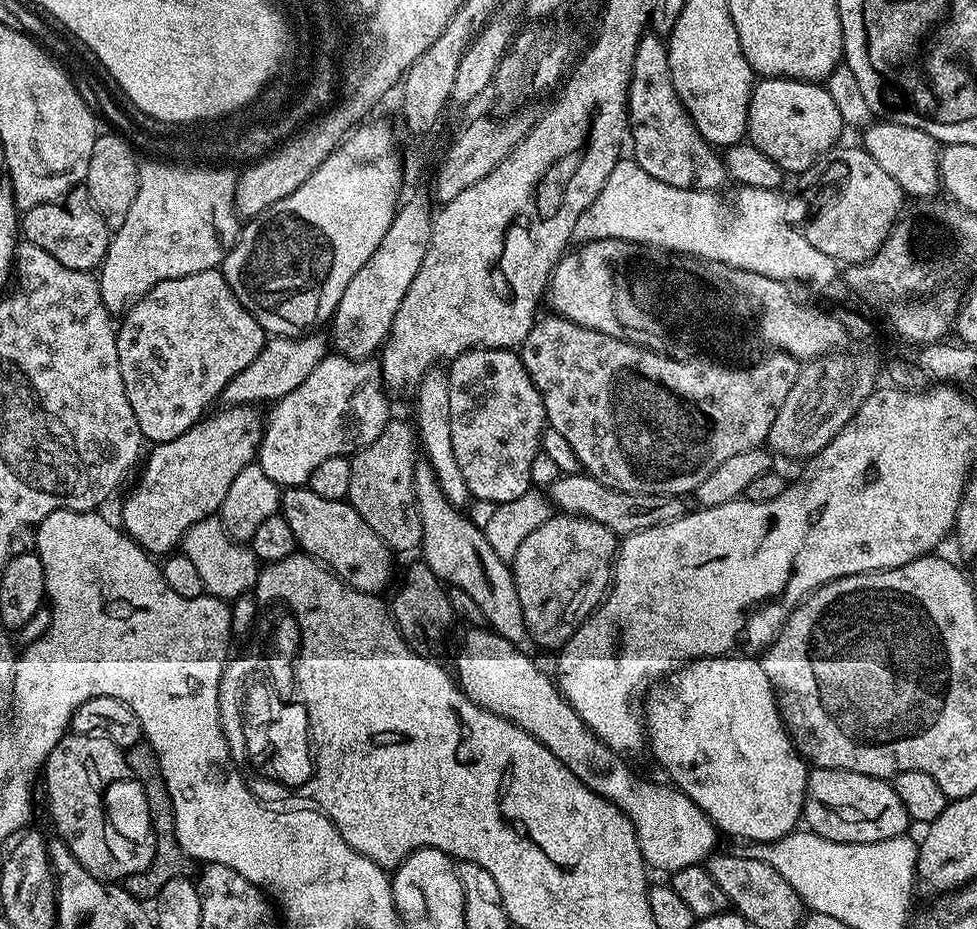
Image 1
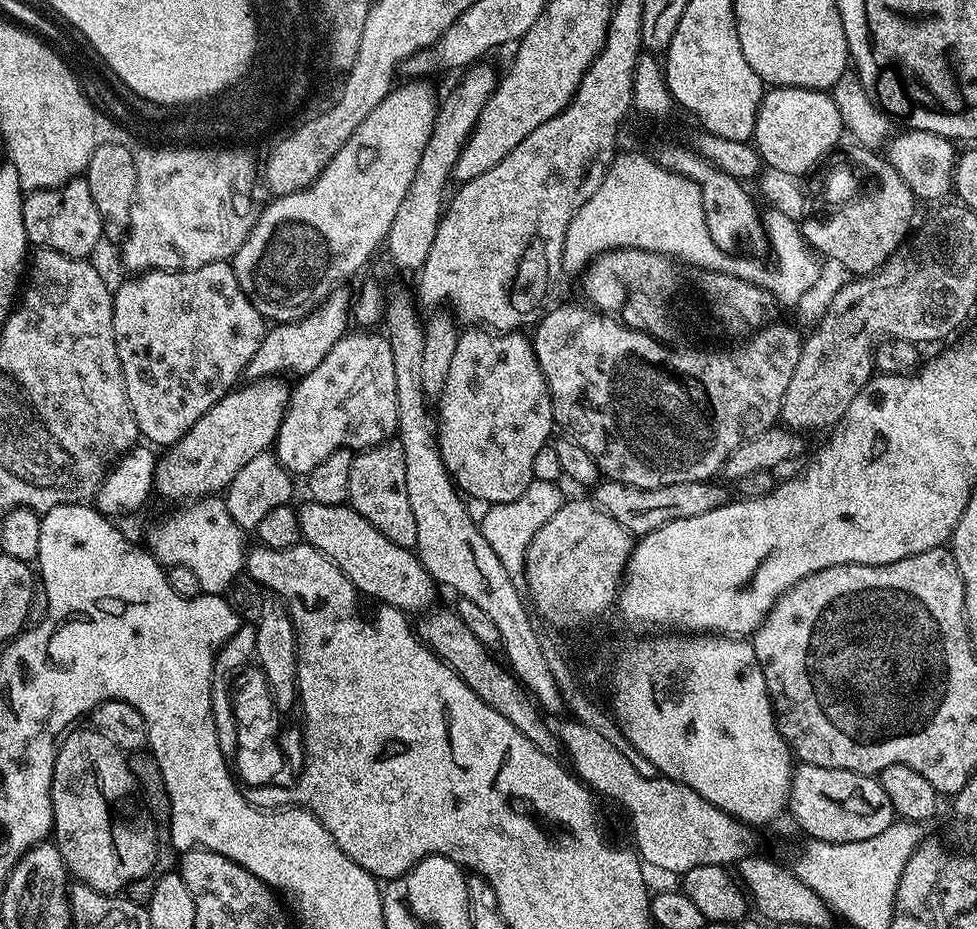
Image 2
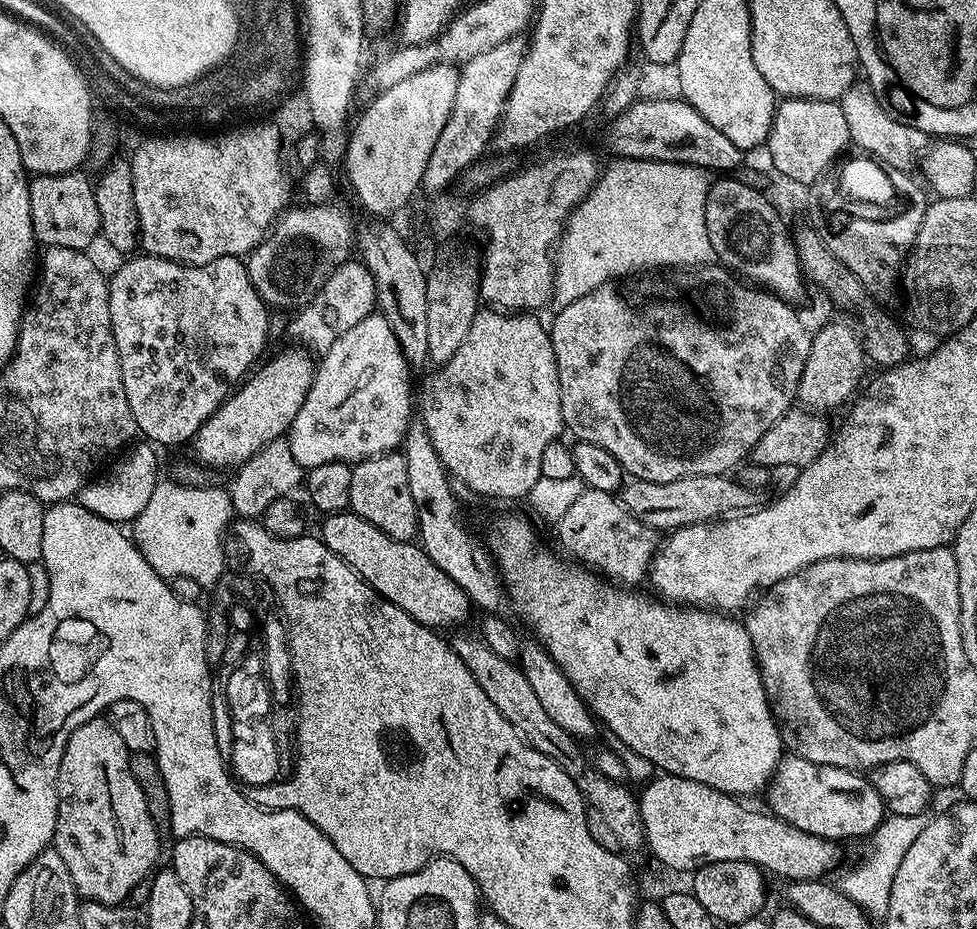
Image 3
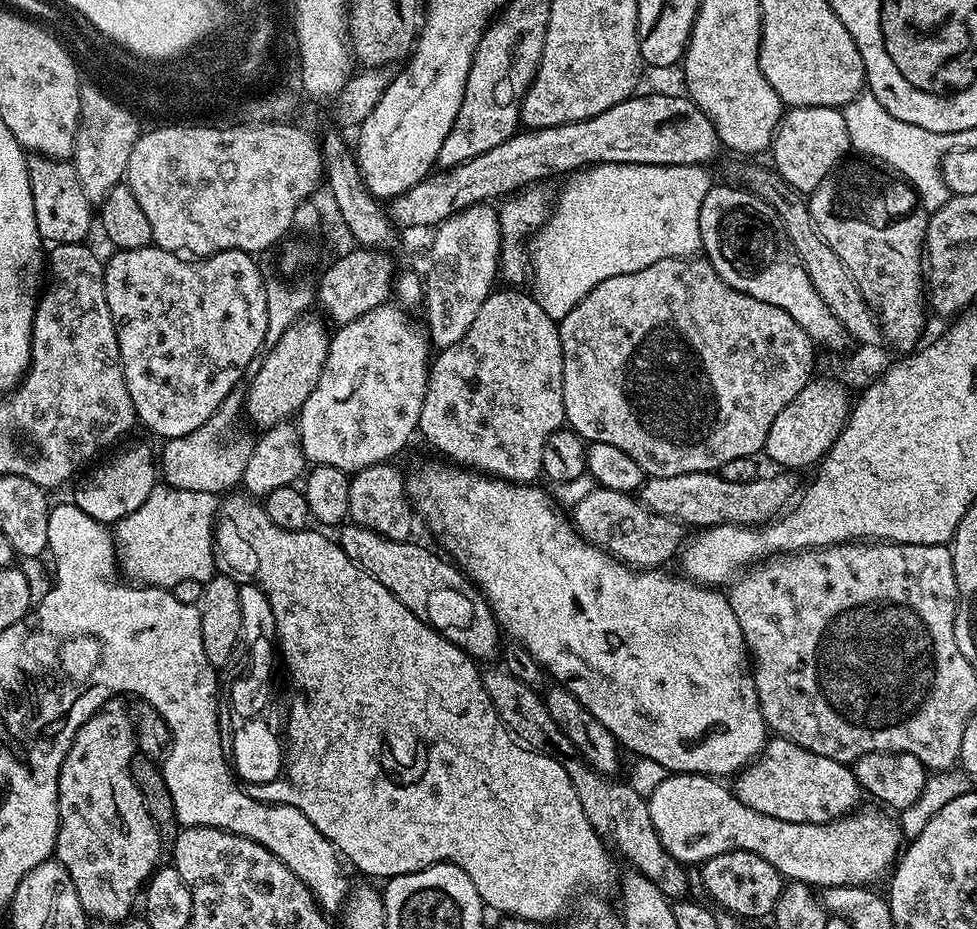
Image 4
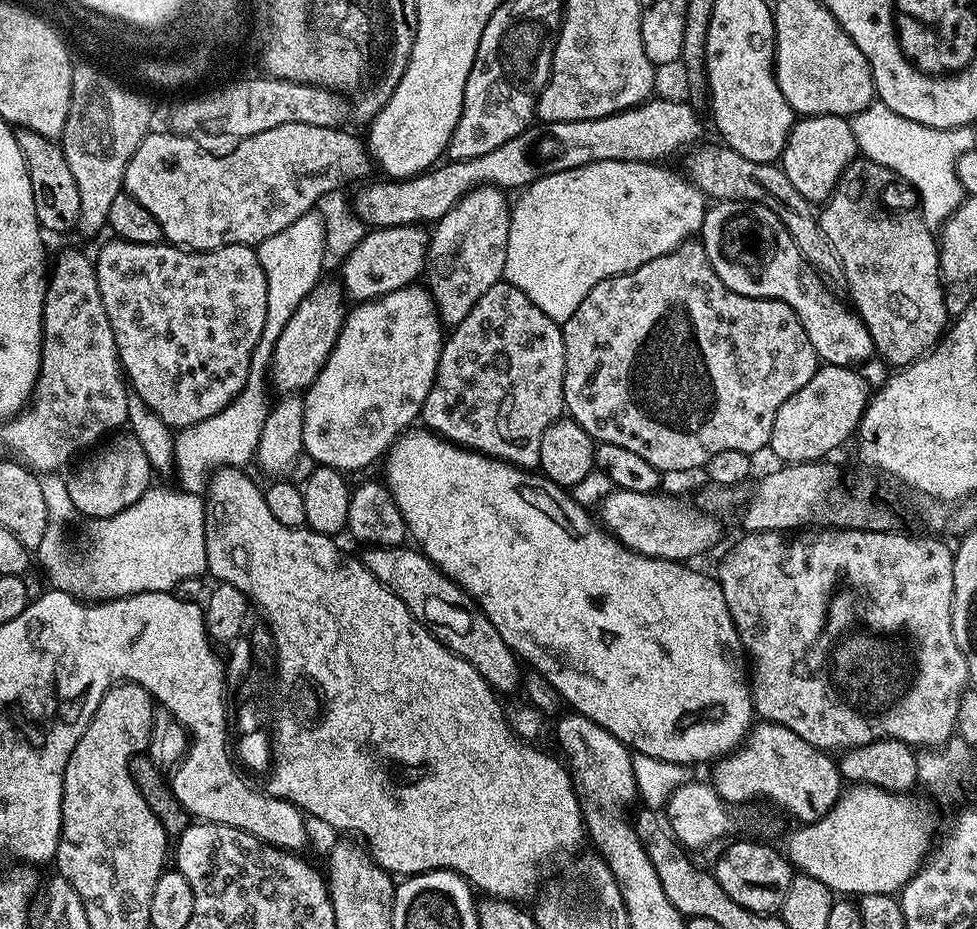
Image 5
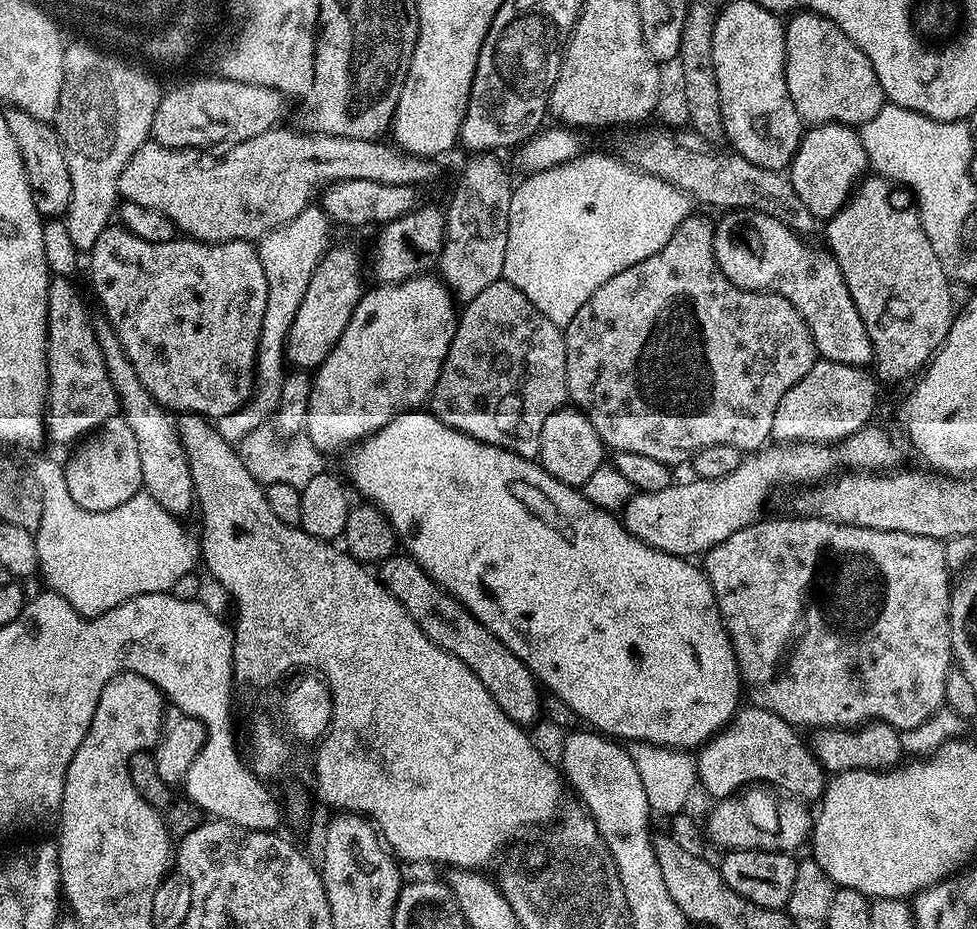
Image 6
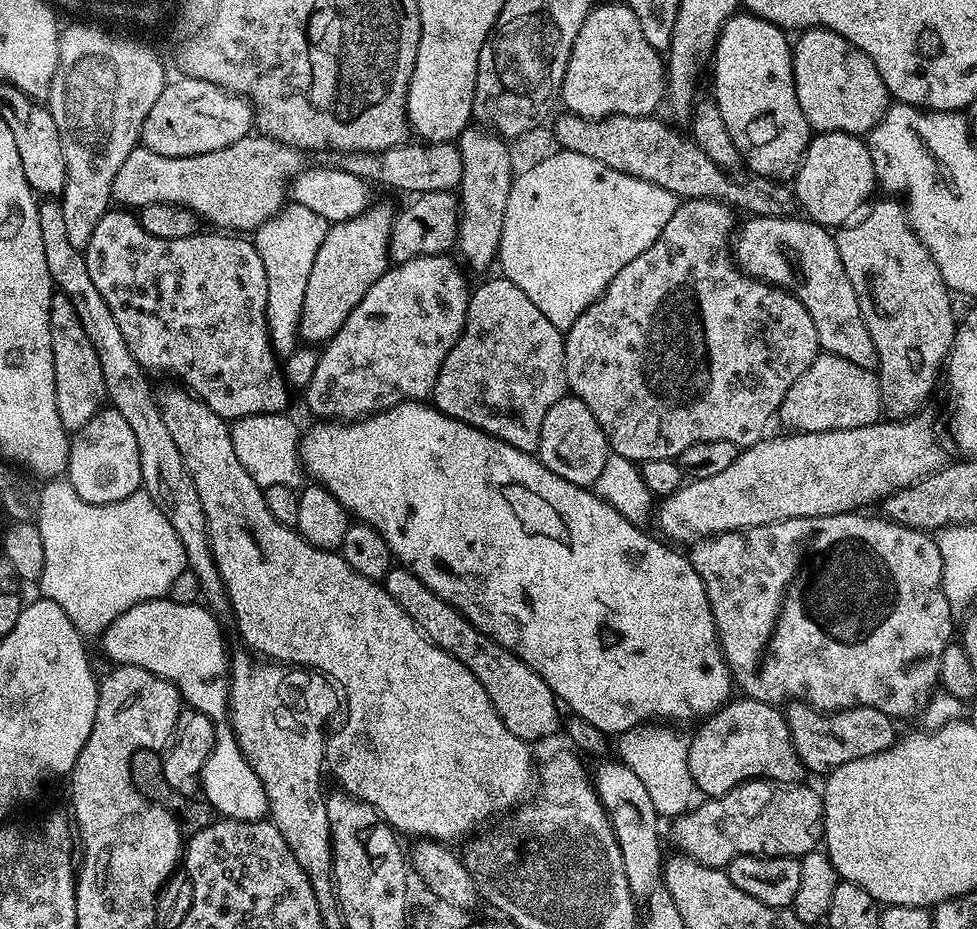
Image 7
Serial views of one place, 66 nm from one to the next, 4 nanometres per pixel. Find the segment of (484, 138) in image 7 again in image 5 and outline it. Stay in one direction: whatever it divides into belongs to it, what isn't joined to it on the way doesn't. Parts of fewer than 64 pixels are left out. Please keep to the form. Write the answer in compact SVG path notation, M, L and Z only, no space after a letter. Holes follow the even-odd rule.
M492 184L470 190L443 218L435 221L428 241L426 287L436 303L441 324L455 326L474 310L474 302L504 280L506 242L512 210L505 189Z

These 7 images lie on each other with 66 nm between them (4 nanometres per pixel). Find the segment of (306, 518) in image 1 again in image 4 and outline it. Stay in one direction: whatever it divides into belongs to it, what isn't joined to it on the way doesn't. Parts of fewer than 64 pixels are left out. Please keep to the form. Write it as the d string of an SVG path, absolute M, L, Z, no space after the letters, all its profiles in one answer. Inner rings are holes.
M351 522L345 523L339 532L338 543L346 558L350 558L358 567L366 570L366 574L378 578L378 582L382 582L382 586L386 586L386 590L390 590L390 594L394 594L394 598L398 598L398 602L406 606L406 610L413 612L425 624L430 624L435 632L439 632L451 644L458 646L473 660L492 662L495 661L492 660L495 656L497 659L498 649L502 644L502 629L496 622L496 615L492 613L492 607L488 605L484 595L451 559L445 558L439 551L431 552L412 540L388 540L382 534L374 534L374 530L366 530Z

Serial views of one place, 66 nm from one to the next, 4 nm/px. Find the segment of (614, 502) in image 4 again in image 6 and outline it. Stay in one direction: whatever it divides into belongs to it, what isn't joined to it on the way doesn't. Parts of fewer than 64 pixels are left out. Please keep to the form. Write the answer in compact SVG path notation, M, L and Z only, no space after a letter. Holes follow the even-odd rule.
M875 426L858 430L853 436L839 441L836 447L776 442L745 455L738 470L726 478L691 478L685 484L674 482L666 490L633 495L622 509L622 519L630 535L637 536L642 542L666 554L696 558L696 555L706 554L714 546L726 542L730 534L738 534L738 530L761 519L763 512L760 511L771 498L772 488L780 488L783 484L811 486L827 481L843 468L884 474L895 469L899 460L899 446Z

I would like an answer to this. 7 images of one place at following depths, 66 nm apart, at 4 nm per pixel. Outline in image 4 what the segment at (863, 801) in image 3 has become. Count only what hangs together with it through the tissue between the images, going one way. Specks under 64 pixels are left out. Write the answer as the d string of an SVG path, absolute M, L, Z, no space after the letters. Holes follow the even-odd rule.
M784 736L765 743L763 752L735 777L734 791L743 804L750 806L750 810L758 810L758 814L803 824L838 820L853 811L862 797L856 773L849 765L834 762L834 758L822 758L822 754L814 754Z

